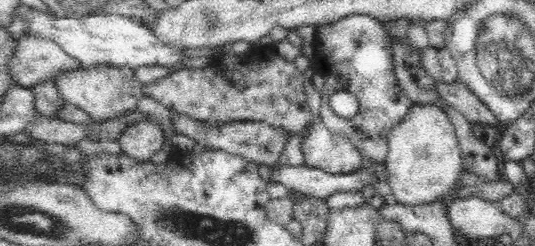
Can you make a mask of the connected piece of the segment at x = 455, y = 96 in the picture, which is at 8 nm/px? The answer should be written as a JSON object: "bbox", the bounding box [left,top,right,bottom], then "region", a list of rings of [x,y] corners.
{"bbox":[435,81,500,126],"region":[[[437,81],[435,89],[447,105],[457,109],[471,124],[499,126],[500,121],[495,117],[495,114],[464,83]]]}

